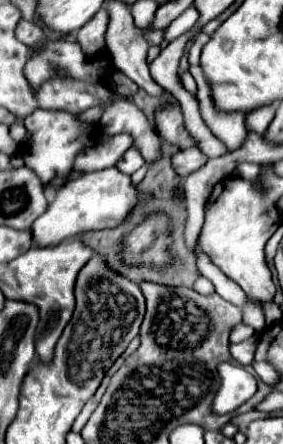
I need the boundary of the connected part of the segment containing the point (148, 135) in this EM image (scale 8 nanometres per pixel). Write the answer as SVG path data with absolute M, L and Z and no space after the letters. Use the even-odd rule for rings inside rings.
M119 101L119 107L109 105L101 117L101 129L107 135L131 133L135 137L135 147L141 149L147 161L159 157L159 139L143 111L139 111L131 101Z

